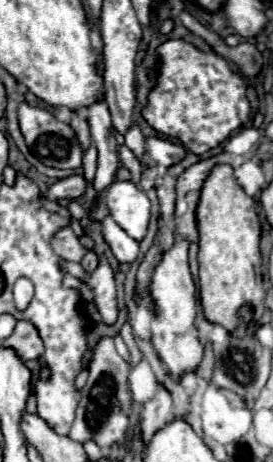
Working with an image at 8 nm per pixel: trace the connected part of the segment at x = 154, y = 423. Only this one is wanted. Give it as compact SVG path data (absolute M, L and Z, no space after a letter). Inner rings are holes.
M159 384L155 398L143 404L143 414L141 414L141 440L143 440L145 446L155 436L155 430L161 430L171 420L171 416L173 416L171 394Z

